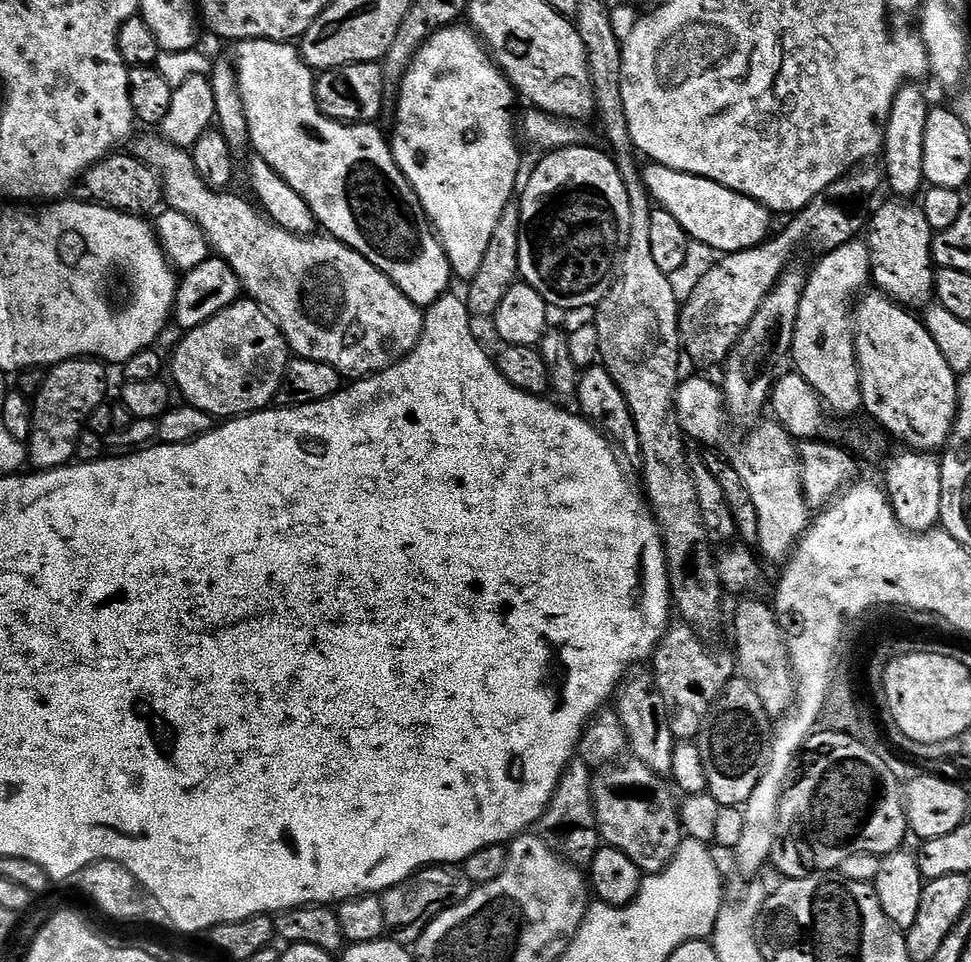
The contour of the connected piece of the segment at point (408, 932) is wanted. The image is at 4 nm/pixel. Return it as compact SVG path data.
M429 866L380 896L382 914L386 914L386 929L389 933L396 932L392 934L397 944L415 945L423 934L424 927L447 908L461 904L472 893L473 887L472 881L459 867Z

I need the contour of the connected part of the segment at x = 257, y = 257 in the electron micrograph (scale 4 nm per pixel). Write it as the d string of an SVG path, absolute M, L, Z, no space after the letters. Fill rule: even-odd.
M167 142L159 143L160 144L150 145L149 148L146 149L144 153L142 153L142 159L145 164L149 164L149 166L159 171L162 177L162 183L164 185L164 200L166 201L167 207L174 211L180 211L182 215L188 215L191 220L195 220L198 227L200 227L205 236L207 236L207 240L211 245L211 251L215 253L219 259L225 260L227 264L232 267L234 274L240 280L241 289L243 289L243 291L247 293L247 295L251 297L255 303L259 304L260 307L263 308L265 312L269 313L272 319L276 321L277 326L280 327L281 334L283 334L288 340L289 349L291 349L291 351L295 353L299 359L313 360L314 362L326 362L330 366L337 368L341 374L341 377L344 378L363 378L365 376L383 372L385 368L392 367L393 364L396 364L400 360L404 359L408 353L416 349L416 343L418 343L420 340L420 335L424 329L424 312L414 302L410 302L410 298L406 298L406 294L402 294L402 290L399 288L399 286L396 285L395 279L393 279L389 273L387 276L387 274L384 273L382 269L375 268L375 266L371 264L371 259L369 259L368 256L358 254L355 248L347 248L341 240L334 240L327 234L296 236L293 234L293 232L282 230L279 228L279 226L277 226L277 224L273 224L267 216L257 211L255 207L252 209L251 206L248 205L242 197L231 196L231 191L228 190L217 190L215 188L211 188L210 186L206 186L206 182L202 182L202 178L196 172L196 167L192 161L191 151L179 148L178 146L174 146L173 144ZM312 260L328 260L328 262L336 264L338 268L336 268L336 284L334 284L334 296L326 296L326 298L324 298L324 302L322 302L322 306L320 306L318 314L314 316L314 322L310 324L306 318L302 318L302 316L298 314L298 312L300 312L300 308L298 308L296 296L298 296L298 288L300 288L300 278L304 276L304 272L306 272L308 268L312 268ZM342 268L344 268L346 272L352 272L352 280L348 280L348 288L346 288L346 272L342 272Z

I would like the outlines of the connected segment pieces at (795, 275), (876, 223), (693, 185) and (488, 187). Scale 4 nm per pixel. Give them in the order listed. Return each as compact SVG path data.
M789 266L780 275L776 287L766 294L762 306L750 318L750 322L736 338L736 346L728 353L723 365L722 391L727 411L740 420L755 421L763 408L770 404L772 389L782 373L789 367L794 342L794 326L798 322L798 306L802 306L802 294L808 285L809 269Z
M891 198L871 213L866 224L866 243L872 256L871 283L901 306L923 305L933 295L937 269L932 259L934 227L928 216L908 198Z
M648 162L645 165L642 175L649 197L659 207L674 214L674 218L678 218L678 226L682 226L682 230L686 230L693 241L705 243L727 254L757 248L769 239L773 231L771 228L774 216L758 201L738 194L710 178L686 174L682 170L674 170L661 164Z
M449 26L440 29L425 42L422 50L418 50L410 70L405 74L403 82L398 85L400 105L396 108L396 133L390 136L390 143L396 165L400 167L402 174L410 182L414 194L419 198L420 204L424 208L424 214L427 216L429 224L432 225L436 235L440 237L453 273L459 279L461 276L464 282L468 282L478 274L478 266L482 266L482 258L486 258L486 250L490 246L490 238L494 238L494 230L502 218L502 210L506 210L506 206L513 203L514 193L517 191L516 179L520 176L521 145L518 143L518 132L514 127L514 116L512 120L512 103L518 100L517 93L507 76L496 67L492 57L488 55L483 43L478 39L477 33L467 27L464 27L465 29L460 27Z

